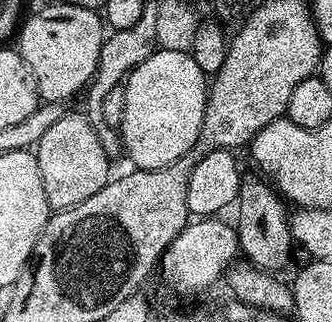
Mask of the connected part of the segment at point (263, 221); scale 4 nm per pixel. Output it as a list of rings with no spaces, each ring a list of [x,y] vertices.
[[[246,174],[241,181],[241,194],[236,204],[237,246],[240,254],[261,271],[281,273],[295,252],[293,235],[289,232],[290,208],[277,193],[276,187],[260,174]]]

